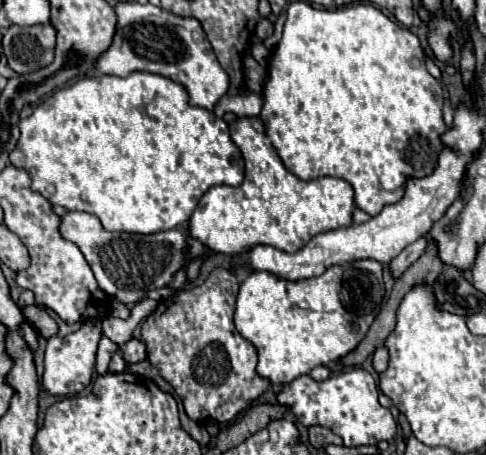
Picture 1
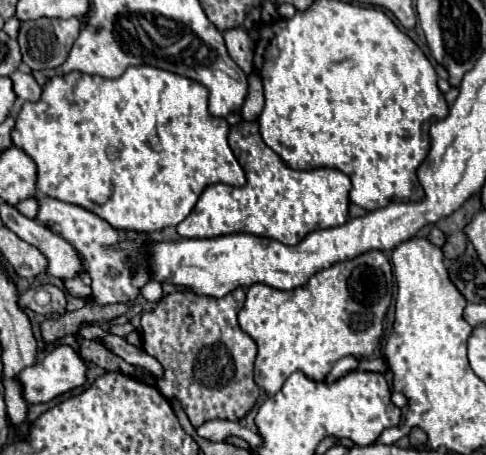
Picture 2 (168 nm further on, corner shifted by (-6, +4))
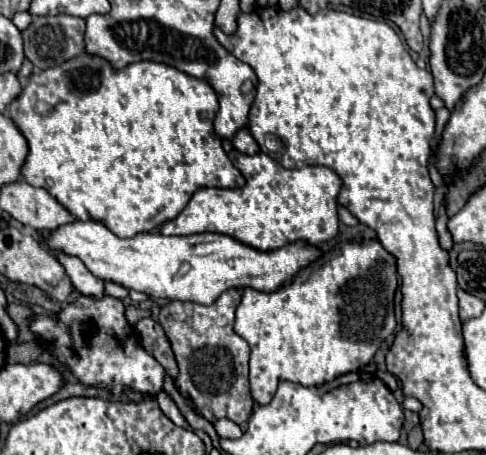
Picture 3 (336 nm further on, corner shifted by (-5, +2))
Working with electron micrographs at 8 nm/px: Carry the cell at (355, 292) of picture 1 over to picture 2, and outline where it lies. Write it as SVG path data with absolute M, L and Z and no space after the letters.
M368 251L350 261L342 261L316 273L304 287L292 291L280 291L262 283L250 285L246 291L245 303L238 313L238 323L257 345L254 364L254 380L268 395L280 391L284 381L294 373L302 371L314 381L324 381L330 367L346 357L366 357L374 351L382 335L382 321L392 297L392 265L382 251Z

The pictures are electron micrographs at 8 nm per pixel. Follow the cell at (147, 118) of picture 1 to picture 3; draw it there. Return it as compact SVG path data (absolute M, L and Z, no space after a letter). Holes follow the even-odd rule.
M81 53L79 57L67 61L61 67L51 67L51 69L43 69L39 73L31 73L23 93L7 107L7 113L15 121L15 125L21 129L21 133L25 135L25 139L29 143L29 153L27 153L25 163L21 167L21 177L27 183L47 189L73 217L77 217L81 221L95 219L95 221L105 223L119 237L133 237L137 233L153 233L153 231L157 231L157 227L163 221L175 219L183 211L183 207L187 205L191 195L201 187L239 189L245 185L243 175L229 161L229 157L221 145L221 137L213 129L213 119L215 119L217 109L219 109L217 93L211 89L207 79L191 77L183 71L177 71L171 65L163 65L163 63L155 63L155 61L137 61L137 63L131 63L131 65L117 71L117 69L113 69L113 65L107 59L97 57L97 55L89 55L89 53ZM73 75L79 77L79 89L73 89L73 83L71 83Z

